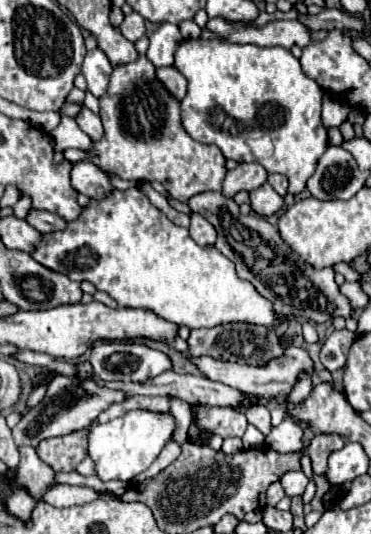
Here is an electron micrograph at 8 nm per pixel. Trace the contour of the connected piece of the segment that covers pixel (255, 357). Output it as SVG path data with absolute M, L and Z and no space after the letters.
M229 323L229 325L217 325L211 329L193 329L189 339L189 355L191 357L213 357L221 361L233 361L241 365L265 365L267 361L283 355L283 349L279 345L279 337L269 327L249 325L249 323Z

